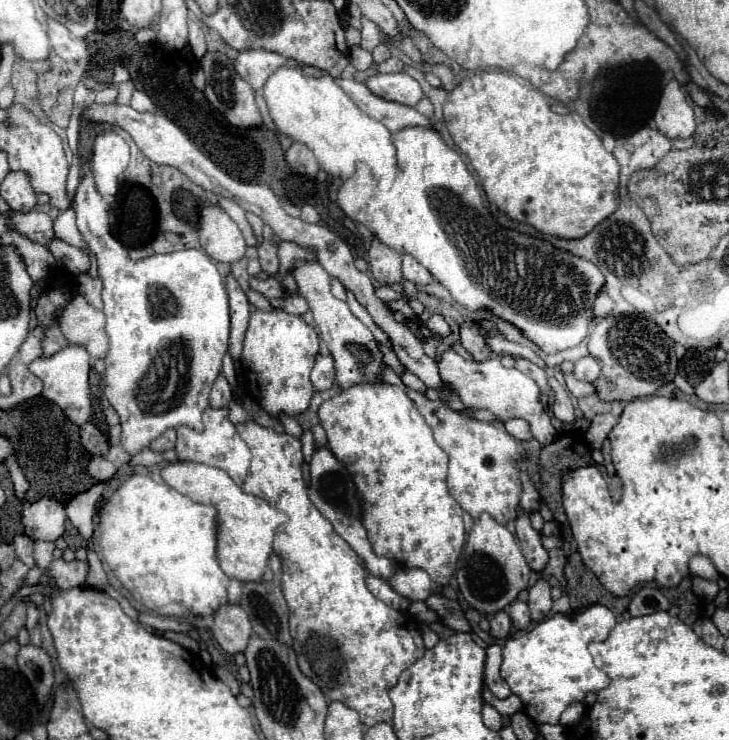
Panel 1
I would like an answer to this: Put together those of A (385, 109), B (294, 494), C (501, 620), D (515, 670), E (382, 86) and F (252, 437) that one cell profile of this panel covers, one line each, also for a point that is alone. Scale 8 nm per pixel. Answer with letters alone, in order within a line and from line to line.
A
B F
C
D
E

